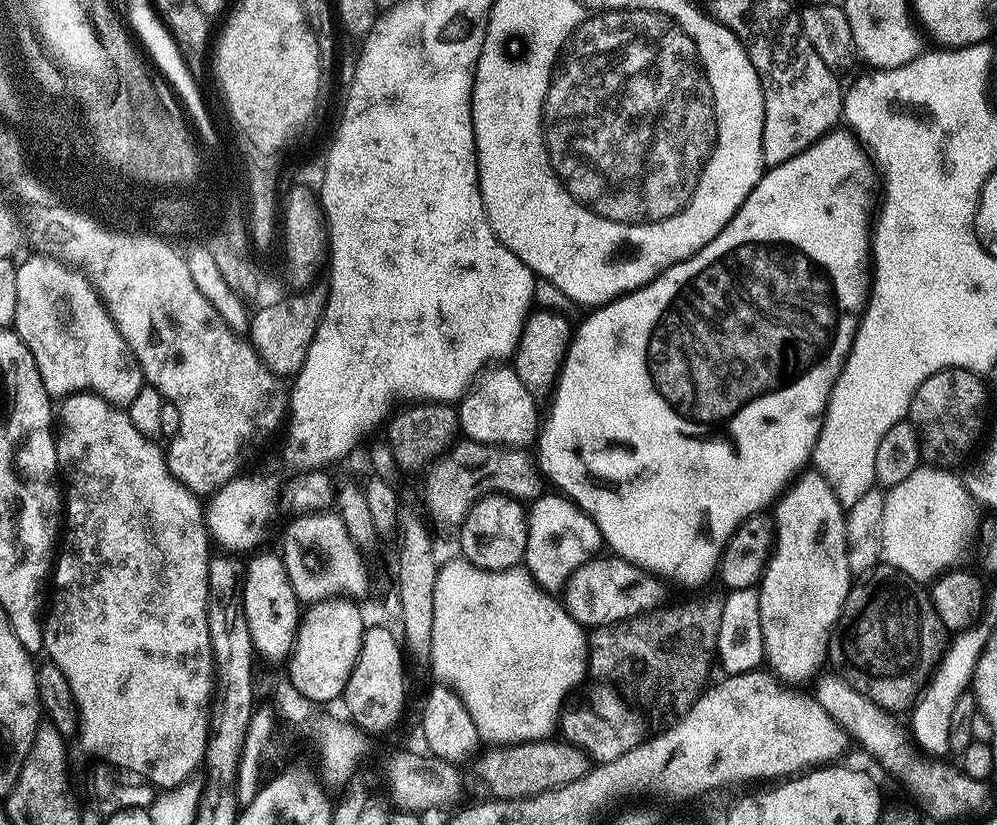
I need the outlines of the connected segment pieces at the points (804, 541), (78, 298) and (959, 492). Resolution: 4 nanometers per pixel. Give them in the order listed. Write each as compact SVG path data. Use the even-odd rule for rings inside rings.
M815 470L801 472L775 501L775 508L774 547L758 585L762 642L767 667L785 682L800 682L796 680L810 680L819 664L825 663L828 640L854 583L846 546L846 509L838 502L830 482Z
M51 254L43 255L32 256L29 260L19 261L16 270L16 305L14 306L14 318L12 319L12 324L18 335L22 338L22 342L26 342L30 354L34 354L34 362L38 362L38 374L42 374L42 386L46 386L49 396L53 398L72 396L76 392L93 392L96 396L102 397L103 400L109 400L114 405L128 405L138 394L138 390L145 387L146 384L144 371L141 370L140 364L136 360L136 355L130 350L126 338L120 333L114 318L108 312L107 306L101 300L100 293L96 291L96 286L92 283L91 279L79 267L73 266Z
M924 462L914 470L914 474L909 474L904 481L887 489L886 510L882 514L882 550L880 551L881 561L887 567L897 568L914 581L930 582L940 573L949 571L959 561L956 559L960 555L965 555L966 529L971 518L978 512L963 479L959 475L955 476L954 473L955 471L937 468Z

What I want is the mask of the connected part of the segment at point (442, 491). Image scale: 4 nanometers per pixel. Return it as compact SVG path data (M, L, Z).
M467 438L453 443L427 469L422 502L431 523L440 528L457 529L464 523L478 501L489 496L509 497L531 502L539 497L544 480L533 457L525 449L505 448L503 445L479 443Z

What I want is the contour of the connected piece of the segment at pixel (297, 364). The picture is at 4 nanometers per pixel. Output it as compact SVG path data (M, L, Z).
M300 292L297 296L288 296L277 304L268 304L265 308L255 309L250 320L250 339L253 348L262 358L265 366L281 378L295 377L310 354L310 342L320 325L324 313L325 293Z

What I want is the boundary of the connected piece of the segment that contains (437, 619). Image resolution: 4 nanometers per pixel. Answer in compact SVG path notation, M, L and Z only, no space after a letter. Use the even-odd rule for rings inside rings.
M455 558L439 565L436 581L434 582L434 630L432 631L432 672L435 679L441 684L458 694L462 698L462 706L466 706L466 711L470 713L470 718L474 721L474 730L478 730L481 741L485 745L503 746L506 744L525 744L531 740L547 740L557 731L558 721L561 719L562 711L560 707L564 704L564 699L571 694L572 688L576 688L586 680L588 669L588 636L585 629L577 622L575 615L568 612L556 601L553 595L547 594L536 583L527 568L517 566L509 568L507 572L486 572L481 568L476 568L469 560Z

